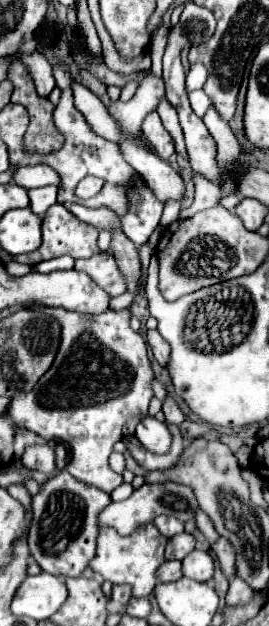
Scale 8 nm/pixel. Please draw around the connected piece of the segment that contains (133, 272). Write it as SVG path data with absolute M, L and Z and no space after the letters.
M108 230L112 234L112 242L110 242L110 254L114 256L122 276L126 278L126 290L134 294L134 302L136 302L136 294L140 292L140 256L138 256L138 248L124 236L122 230Z

